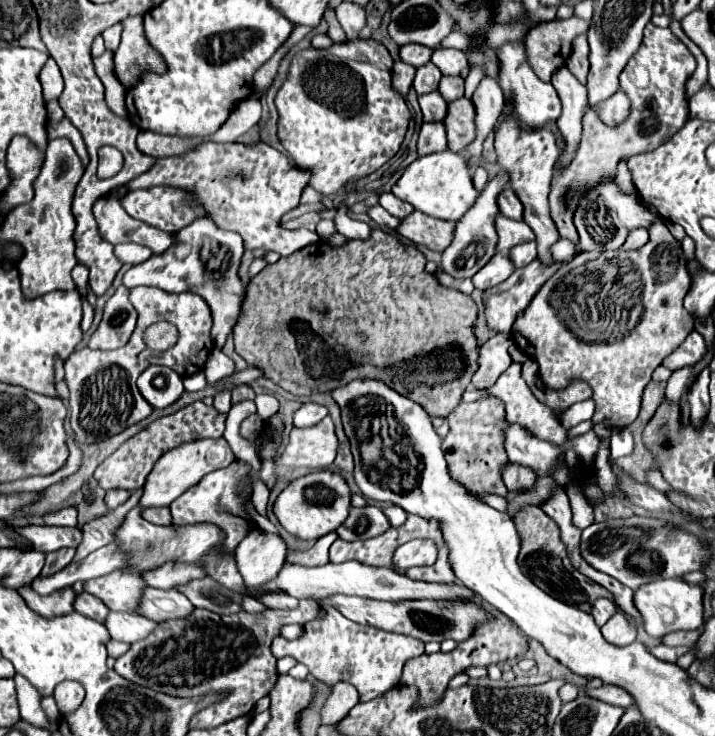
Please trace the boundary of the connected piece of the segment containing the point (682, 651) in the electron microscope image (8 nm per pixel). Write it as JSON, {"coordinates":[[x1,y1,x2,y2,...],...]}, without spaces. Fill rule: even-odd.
{"coordinates":[[656,645,650,651,652,651,652,655,656,655,662,661,676,663,676,659,682,657,682,655,686,655,686,653,690,653,692,647,664,647,664,645]]}

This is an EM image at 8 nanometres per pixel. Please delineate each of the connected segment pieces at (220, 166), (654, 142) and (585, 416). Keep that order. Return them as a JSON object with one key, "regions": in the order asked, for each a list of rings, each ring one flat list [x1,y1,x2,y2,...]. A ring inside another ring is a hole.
{"regions":[[[206,141,182,155,156,159,146,173,132,179,126,187,148,189,166,185,182,189,196,199,196,203,206,211,206,217,218,227,240,233,248,251,276,251,286,257,320,241,320,237,308,229,290,231,280,225,282,215,298,205,300,193,308,185,308,179,308,173,298,171,286,155,272,149,264,141,254,145]],[[652,23,644,29,644,41,636,55,628,61,624,71,620,73,620,89,630,99,630,113,618,125,604,125,594,111,588,109,582,117,582,139,576,149,576,155,568,165,558,169,552,177,550,187,550,215,556,223,560,237,578,243,578,231,574,227,574,213,578,209,580,199,594,189,600,181,612,179,616,175,618,163,622,159,630,159,632,155,640,155,646,151,654,151,670,139,678,129,684,127,688,119,688,93,686,83,696,71,696,59,688,51,688,47,670,31,660,29]],[[586,399,586,401,580,401,580,403,574,403,572,407,568,407,568,411,562,415,562,425,566,429,582,423,582,421,588,421,594,413,594,403,592,399]]]}

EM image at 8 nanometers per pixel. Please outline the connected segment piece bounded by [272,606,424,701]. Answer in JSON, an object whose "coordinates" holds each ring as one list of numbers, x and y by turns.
{"coordinates":[[325,606,312,623,304,625,304,631,298,639,288,641,280,635,274,637,272,653,278,659,292,655,296,661,304,663,308,671,324,685,336,685,338,681,350,683,356,687,360,701,368,701,400,683,404,661,410,657,420,657,424,653,424,643,406,635,352,623,337,609]]}

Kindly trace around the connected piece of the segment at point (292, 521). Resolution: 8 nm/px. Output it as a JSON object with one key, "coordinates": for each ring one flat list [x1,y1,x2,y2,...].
{"coordinates":[[316,471,292,481,274,503,274,515,282,529,298,539,318,539,330,531,336,531,348,517,350,489,346,481,332,471]]}

